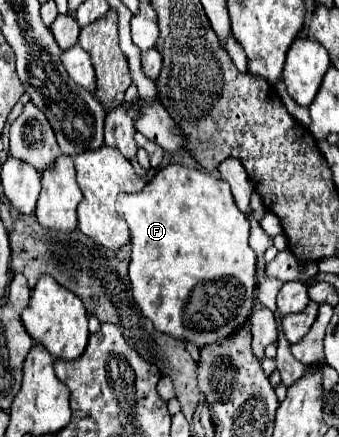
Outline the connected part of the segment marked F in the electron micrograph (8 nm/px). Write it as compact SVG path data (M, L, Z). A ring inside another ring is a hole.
M167 165L167 167L157 171L153 181L149 181L141 193L121 193L118 196L117 203L121 217L127 221L129 229L131 229L131 263L129 263L131 291L133 291L133 297L135 297L137 305L141 307L143 315L149 317L159 331L169 333L169 335L173 335L181 341L191 341L197 347L203 347L205 343L217 343L221 337L231 335L241 325L241 319L247 319L251 315L251 311L253 311L251 293L253 293L253 287L255 287L257 255L249 247L249 221L239 211L239 207L237 207L237 203L231 195L229 183L225 183L223 179L217 179L217 177L205 173L205 171L199 171L199 169L189 169L189 167L183 167L183 165Z

